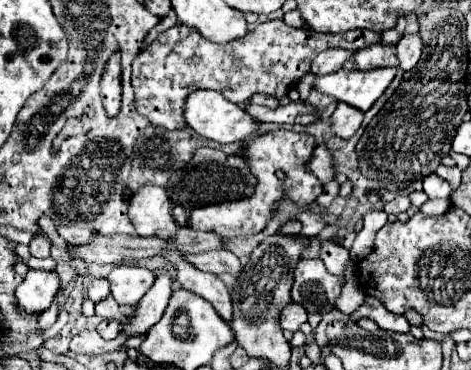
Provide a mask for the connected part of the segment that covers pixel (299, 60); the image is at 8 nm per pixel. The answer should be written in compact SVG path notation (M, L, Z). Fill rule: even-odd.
M282 19L258 23L256 29L248 31L244 37L234 39L226 45L210 43L202 39L200 31L186 25L174 25L172 29L158 35L134 61L132 61L132 87L134 87L134 105L140 115L146 115L150 123L162 125L166 129L182 129L186 121L174 117L182 113L182 103L190 91L196 89L216 89L232 103L246 103L252 93L272 95L282 99L288 95L294 83L300 81L310 71L314 51L310 47L330 47L328 35L312 31L310 27L294 29L288 27ZM256 47L276 47L272 71L258 67Z

